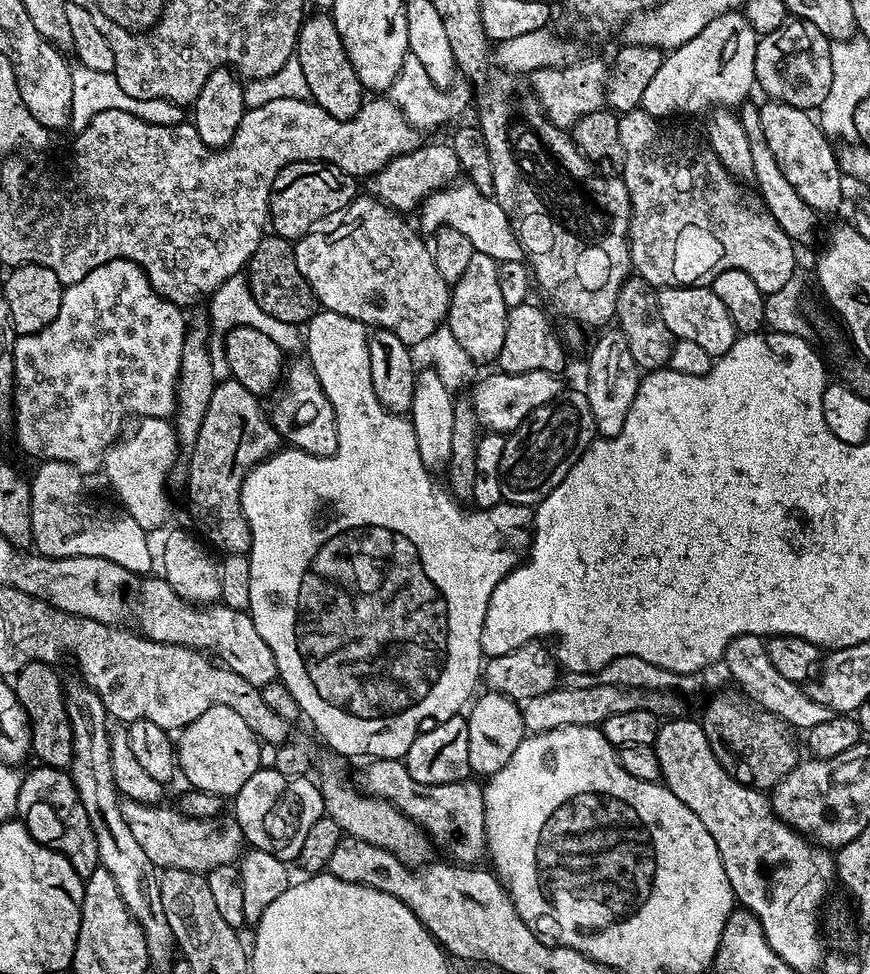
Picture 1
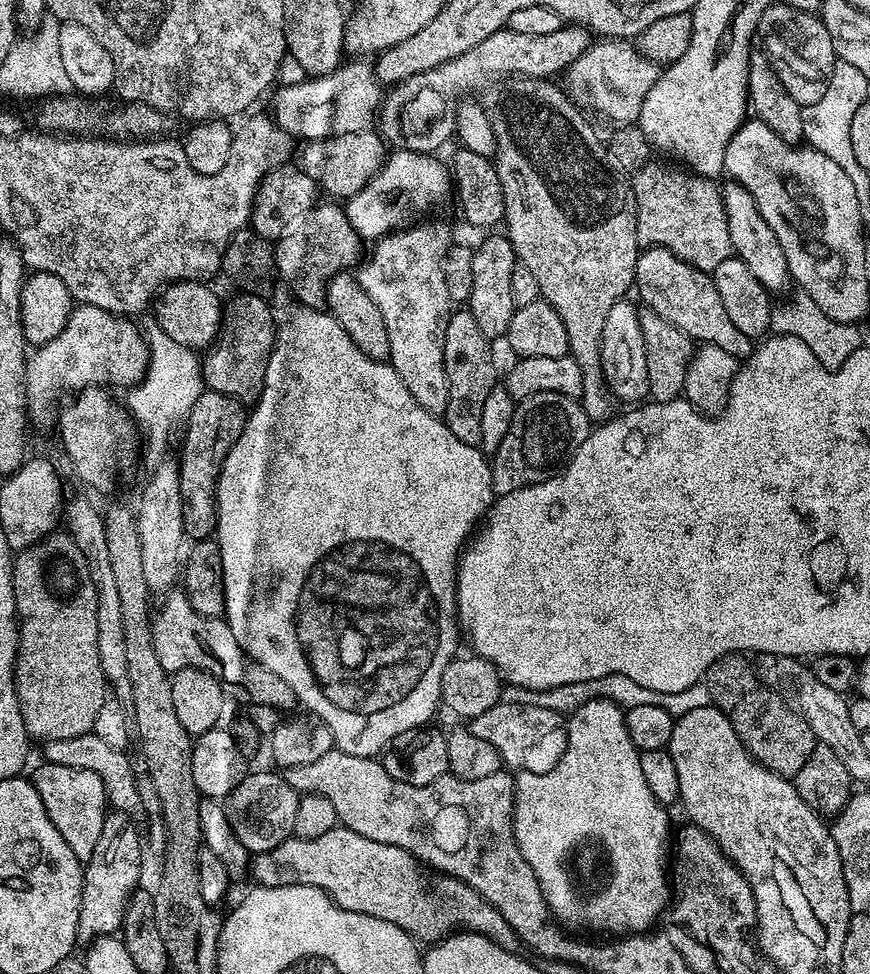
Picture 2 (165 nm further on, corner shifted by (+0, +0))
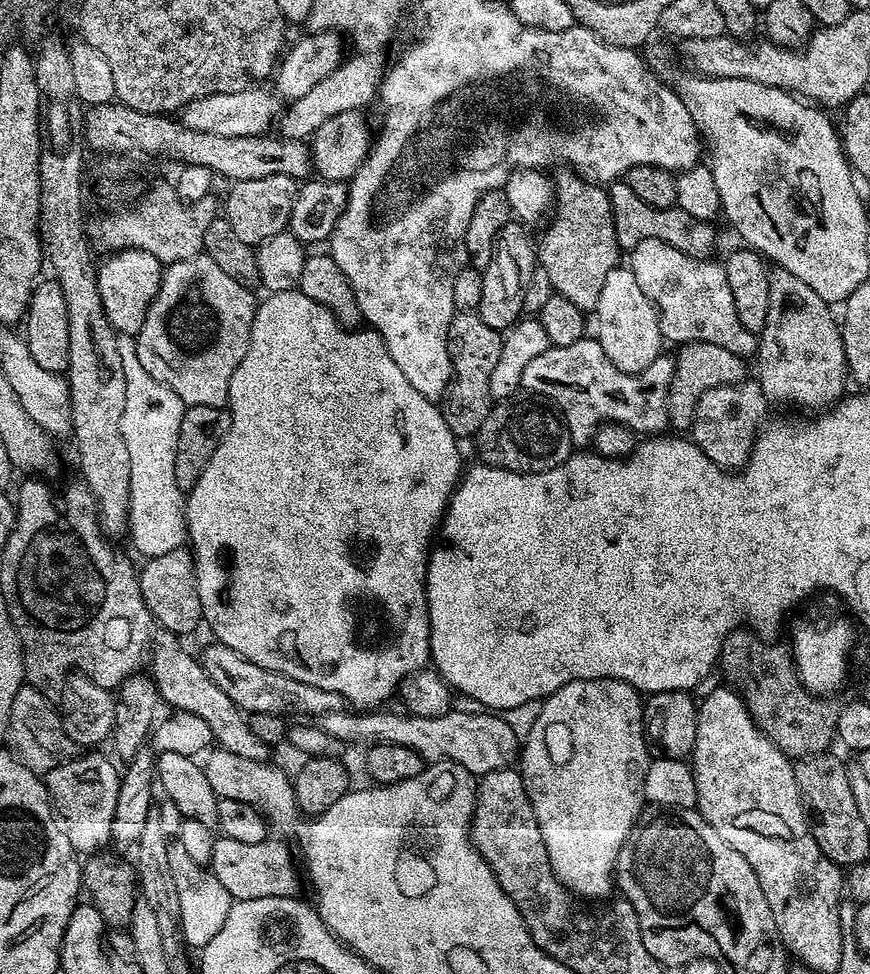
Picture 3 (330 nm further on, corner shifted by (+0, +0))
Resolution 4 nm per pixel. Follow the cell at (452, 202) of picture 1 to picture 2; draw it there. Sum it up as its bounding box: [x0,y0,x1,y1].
[343,150,453,242]

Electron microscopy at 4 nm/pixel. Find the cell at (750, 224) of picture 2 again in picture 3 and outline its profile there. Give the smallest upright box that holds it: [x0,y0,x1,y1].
[758,266,850,410]

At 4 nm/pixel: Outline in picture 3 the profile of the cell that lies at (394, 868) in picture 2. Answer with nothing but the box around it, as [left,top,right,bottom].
[210,835,302,901]

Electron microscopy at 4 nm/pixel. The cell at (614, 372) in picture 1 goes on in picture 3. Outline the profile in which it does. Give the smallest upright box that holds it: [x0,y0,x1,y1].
[594,266,665,374]

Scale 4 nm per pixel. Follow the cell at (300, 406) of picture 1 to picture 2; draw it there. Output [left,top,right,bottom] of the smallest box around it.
[202,291,278,406]

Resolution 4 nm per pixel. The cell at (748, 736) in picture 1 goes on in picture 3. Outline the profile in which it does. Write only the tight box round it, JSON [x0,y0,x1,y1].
[718,626,833,758]

